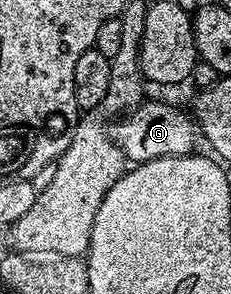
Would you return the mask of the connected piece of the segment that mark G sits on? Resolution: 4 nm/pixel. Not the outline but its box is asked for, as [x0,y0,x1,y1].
[109,100,201,164]

